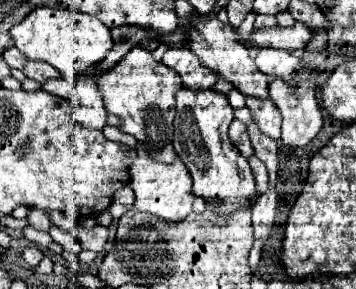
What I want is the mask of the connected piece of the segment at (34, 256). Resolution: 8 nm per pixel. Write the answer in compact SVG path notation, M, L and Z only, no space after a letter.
M30 246L30 248L24 248L22 256L24 256L24 260L26 260L30 266L38 266L38 262L40 262L40 260L42 260L42 256L44 256L44 252L42 252L40 248Z

